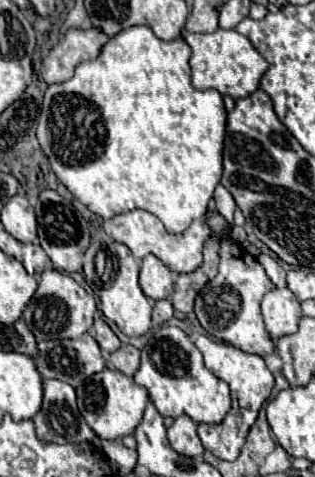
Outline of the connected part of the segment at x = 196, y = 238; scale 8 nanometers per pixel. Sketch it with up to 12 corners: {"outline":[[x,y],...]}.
{"outline":[[146,210],[102,228],[136,258],[154,254],[178,274],[200,266],[206,218],[168,234]]}

